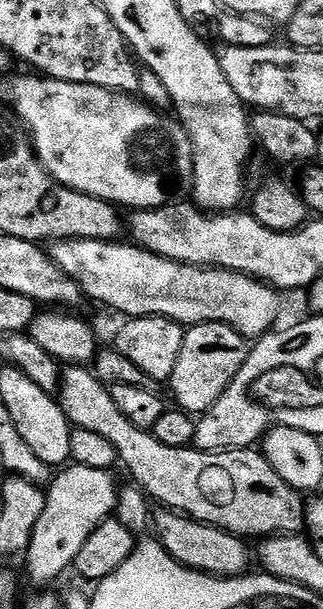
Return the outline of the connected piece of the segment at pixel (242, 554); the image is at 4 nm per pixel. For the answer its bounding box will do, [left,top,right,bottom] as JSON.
[153,508,253,578]

